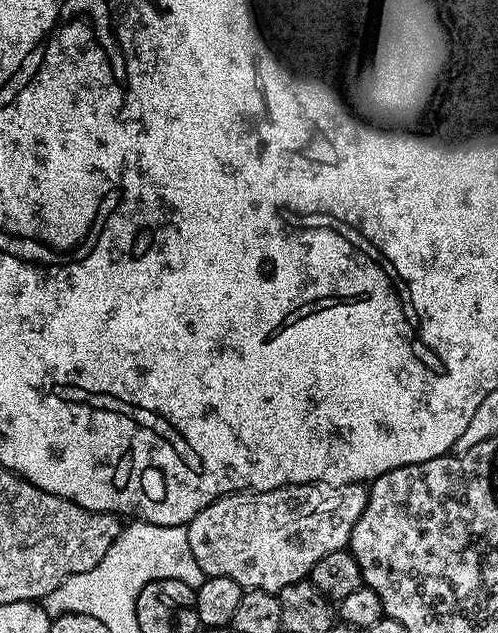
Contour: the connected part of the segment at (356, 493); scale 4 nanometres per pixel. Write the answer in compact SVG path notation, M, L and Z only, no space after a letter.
M308 482L302 486L280 486L278 490L255 490L252 492L242 492L240 494L228 494L222 498L217 498L211 504L207 504L207 508L203 508L203 512L199 512L186 525L188 532L188 544L191 552L195 555L195 560L199 560L199 568L203 568L203 572L210 578L213 577L230 577L231 580L238 582L241 587L250 590L271 590L279 592L283 588L287 588L287 584L295 584L296 582L308 579L311 568L315 568L315 564L319 564L319 560L323 560L323 556L336 550L343 550L348 547L349 537L355 528L355 524L359 520L359 516L363 516L363 508L369 499L369 491L362 483L355 484L323 484L322 482Z

